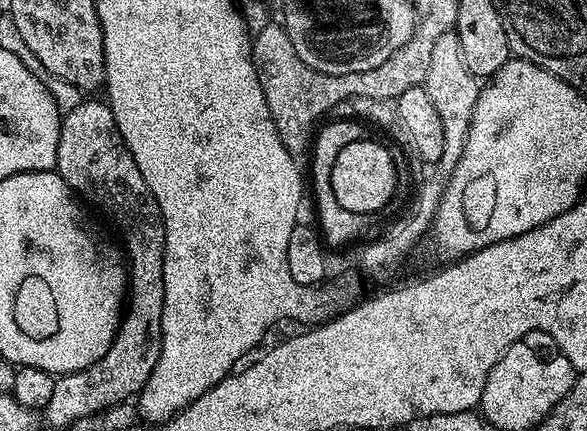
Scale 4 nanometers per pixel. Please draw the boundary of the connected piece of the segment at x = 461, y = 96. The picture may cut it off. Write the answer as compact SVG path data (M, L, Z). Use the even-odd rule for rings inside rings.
M456 31L443 34L439 42L435 42L431 53L431 67L427 70L424 85L431 97L435 110L443 122L443 158L439 165L442 177L448 178L455 170L459 158L463 154L463 146L467 142L467 134L471 126L471 114L475 110L479 80L467 70L467 62L463 62L463 46L459 46Z

